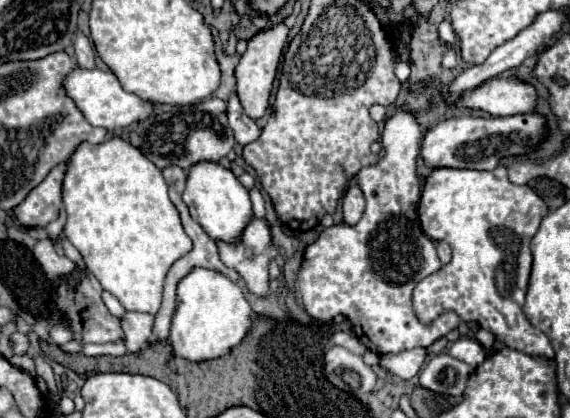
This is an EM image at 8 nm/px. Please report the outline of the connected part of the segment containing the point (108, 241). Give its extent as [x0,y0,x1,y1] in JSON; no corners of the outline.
[62,136,190,314]

